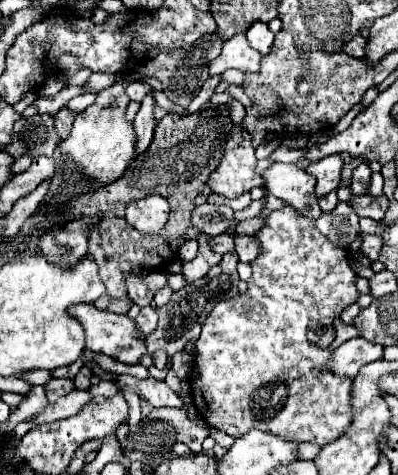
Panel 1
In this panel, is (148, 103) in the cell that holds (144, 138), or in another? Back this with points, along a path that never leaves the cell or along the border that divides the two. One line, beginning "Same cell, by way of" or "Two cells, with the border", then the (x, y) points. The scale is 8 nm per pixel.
Same cell, by way of (146, 121)

